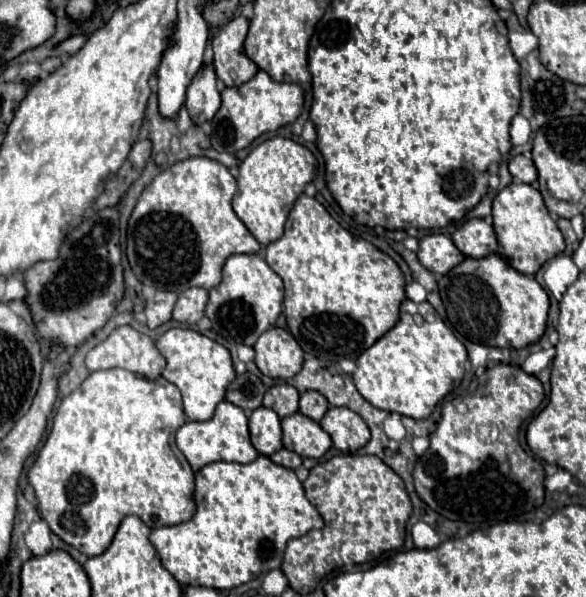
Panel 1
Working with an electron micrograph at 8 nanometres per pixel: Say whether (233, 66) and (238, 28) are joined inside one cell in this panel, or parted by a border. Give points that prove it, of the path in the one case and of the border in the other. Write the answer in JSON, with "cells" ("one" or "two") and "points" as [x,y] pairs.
{"cells":"one","points":[[231,53]]}

